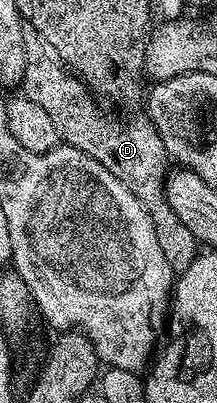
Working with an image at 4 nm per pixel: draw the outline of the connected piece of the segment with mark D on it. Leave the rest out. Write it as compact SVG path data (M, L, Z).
M30 41L28 47L24 97L35 100L39 108L47 111L47 116L51 116L57 129L57 137L64 145L79 148L84 154L99 160L107 172L131 188L135 200L147 208L147 216L151 216L151 224L155 224L155 237L159 240L159 249L163 251L169 267L175 272L187 269L199 253L199 243L195 236L191 236L191 232L187 232L183 220L175 216L171 204L167 204L165 199L163 179L170 169L171 159L163 148L163 140L155 124L148 116L141 116L131 119L126 126L112 126L93 103L94 95L80 78L67 72L66 67L40 41Z

